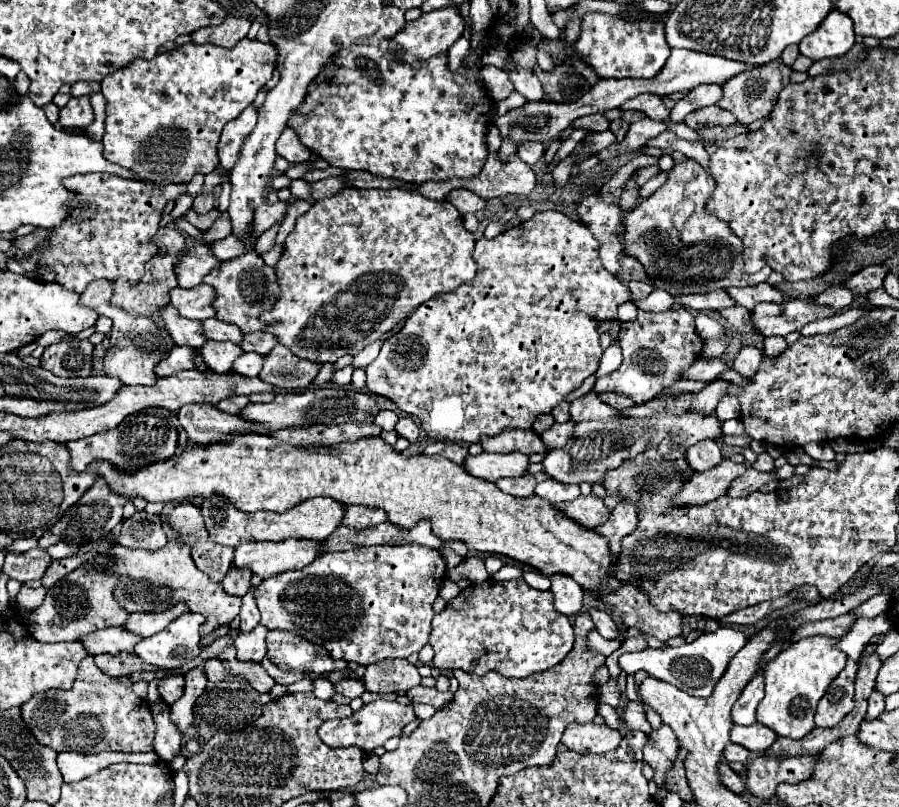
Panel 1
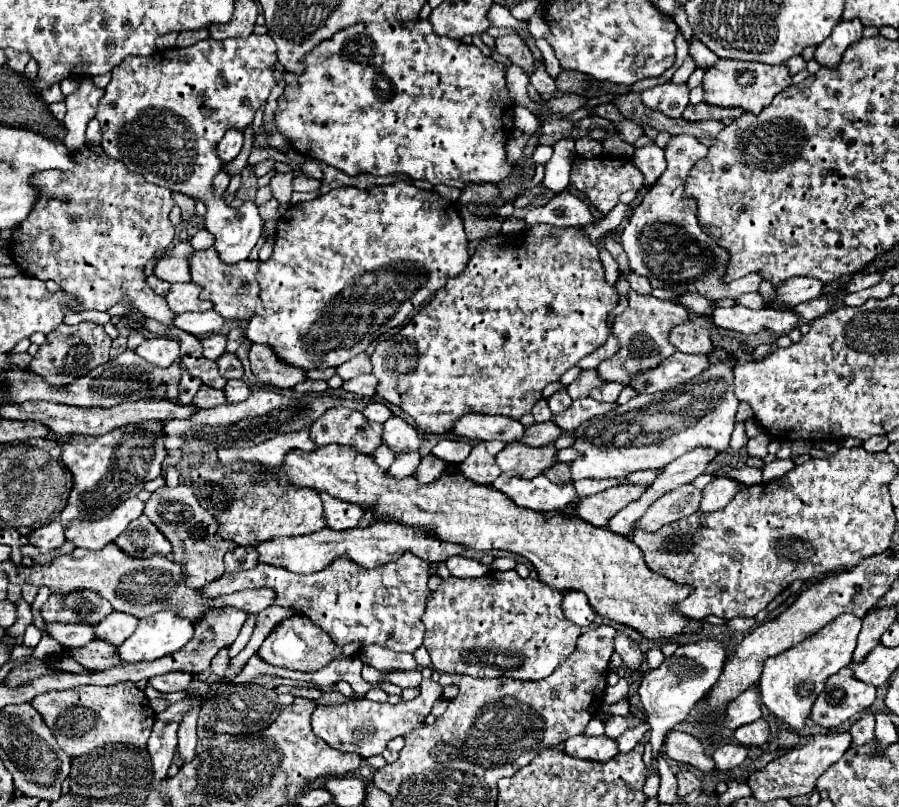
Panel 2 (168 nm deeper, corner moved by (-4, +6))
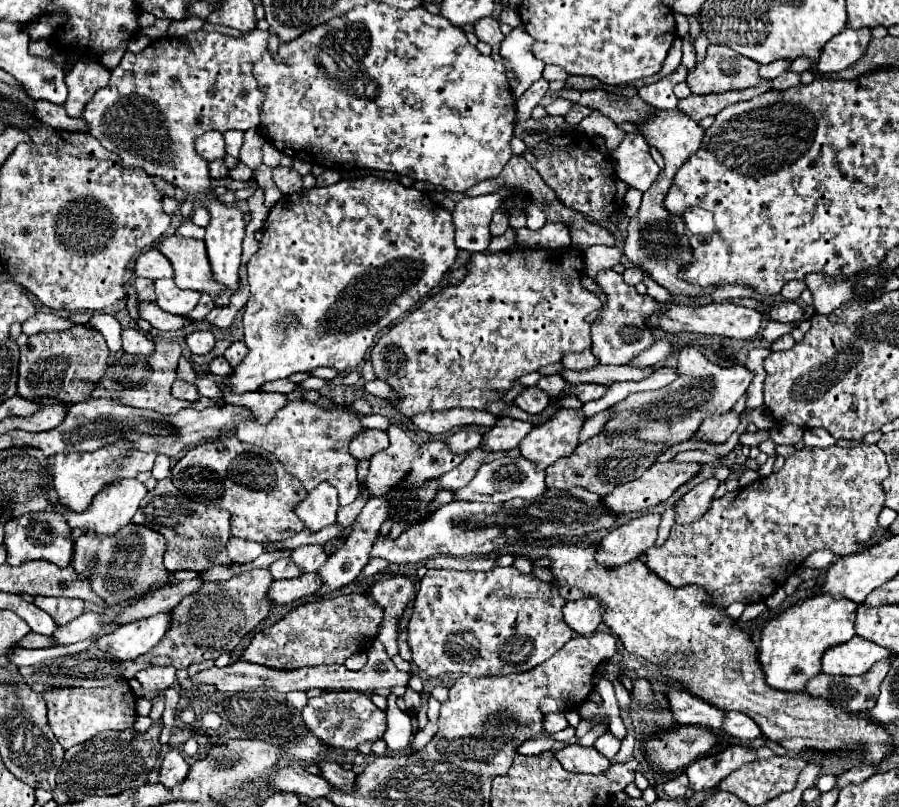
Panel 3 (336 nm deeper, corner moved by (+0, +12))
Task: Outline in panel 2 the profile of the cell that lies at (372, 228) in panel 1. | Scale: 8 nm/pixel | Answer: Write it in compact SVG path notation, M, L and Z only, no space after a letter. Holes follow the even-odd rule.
M394 182L394 184L386 184L386 186L372 186L366 190L354 188L354 186L346 186L346 188L334 188L324 196L318 196L310 202L302 202L302 204L294 204L276 224L276 246L272 256L260 264L260 272L258 272L258 280L262 286L260 292L260 300L262 300L262 312L256 314L246 330L246 338L250 342L264 342L268 346L274 348L274 352L288 364L294 364L298 368L304 370L312 370L312 368L328 368L328 366L340 366L346 360L354 358L356 354L368 350L368 346L384 332L388 332L394 326L400 326L404 322L410 320L410 316L422 306L426 304L432 294L436 290L440 290L448 278L458 276L466 264L470 260L468 254L468 238L464 232L464 222L458 216L458 206L456 202L444 200L438 192L434 190L420 190L412 184L406 182Z

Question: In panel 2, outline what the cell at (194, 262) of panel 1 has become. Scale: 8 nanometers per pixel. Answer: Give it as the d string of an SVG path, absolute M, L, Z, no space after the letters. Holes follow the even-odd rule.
M188 240L168 248L156 268L154 268L154 274L160 278L160 280L166 280L166 282L190 282L190 258L194 256L194 248Z

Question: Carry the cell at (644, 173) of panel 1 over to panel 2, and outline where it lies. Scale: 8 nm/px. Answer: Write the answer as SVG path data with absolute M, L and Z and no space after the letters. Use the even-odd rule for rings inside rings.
M598 156L592 160L574 158L570 182L574 188L582 190L602 214L608 214L618 204L618 196L622 192L626 192L626 190L638 192L642 188L644 174L634 166L634 162L630 158L612 158L612 156Z

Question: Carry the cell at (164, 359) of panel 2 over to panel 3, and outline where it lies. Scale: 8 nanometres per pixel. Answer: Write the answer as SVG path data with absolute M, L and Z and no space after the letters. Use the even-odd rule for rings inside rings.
M130 328L122 332L122 348L126 350L126 354L134 354L134 356L148 356L154 350L154 342L138 328Z

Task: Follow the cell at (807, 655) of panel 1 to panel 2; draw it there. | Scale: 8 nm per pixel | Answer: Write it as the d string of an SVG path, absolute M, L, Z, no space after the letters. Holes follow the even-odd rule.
M842 614L814 636L804 642L792 646L790 650L772 656L764 662L762 678L760 678L760 696L762 704L792 730L802 730L806 720L810 718L816 696L824 690L826 680L836 674L842 666L852 662L852 652L856 648L856 638L860 634L862 620L852 614Z

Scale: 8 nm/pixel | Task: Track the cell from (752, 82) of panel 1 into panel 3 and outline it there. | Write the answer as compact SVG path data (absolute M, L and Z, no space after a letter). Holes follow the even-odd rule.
M710 44L706 48L706 58L688 70L686 84L690 86L692 94L710 94L744 90L758 86L760 80L758 62L748 60L728 46Z

